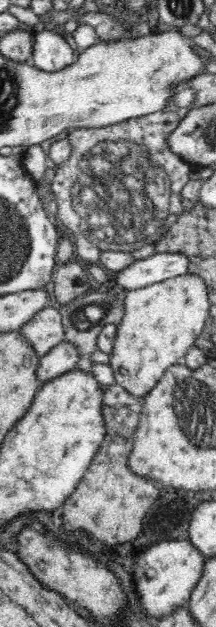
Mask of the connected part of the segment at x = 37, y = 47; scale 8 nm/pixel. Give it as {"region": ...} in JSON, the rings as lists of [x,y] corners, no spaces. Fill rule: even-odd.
{"region":[[[42,27],[34,35],[30,63],[43,71],[56,72],[74,64],[78,51],[59,29]]]}

